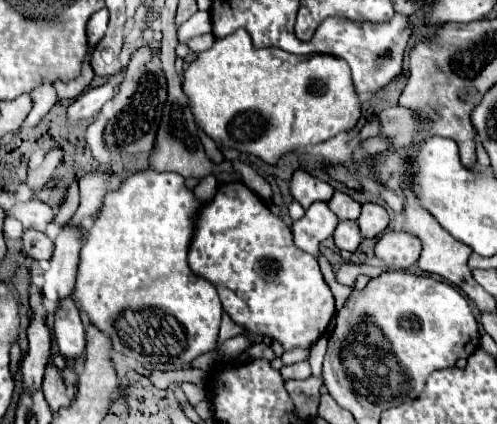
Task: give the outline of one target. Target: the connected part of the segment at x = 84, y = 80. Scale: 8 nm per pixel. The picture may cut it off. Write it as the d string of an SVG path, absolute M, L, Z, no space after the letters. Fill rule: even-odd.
M86 64L86 70L82 70L82 76L74 78L74 82L56 82L54 84L58 98L68 98L68 100L78 98L86 90L86 86L90 84L92 78L94 78L94 72L92 72L90 64Z

